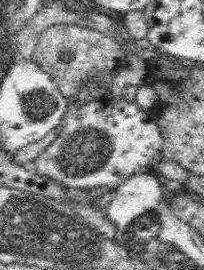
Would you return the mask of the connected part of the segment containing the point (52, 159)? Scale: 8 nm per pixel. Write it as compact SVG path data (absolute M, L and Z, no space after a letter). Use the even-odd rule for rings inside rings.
M124 96L116 101L107 99L105 102L94 99L88 103L72 105L67 110L57 125L59 134L56 139L33 161L33 171L40 177L53 180L58 185L66 188L94 189L118 188L132 175L141 173L143 170L153 168L157 156L162 149L162 134L156 121L142 119L142 110L136 101L127 101Z

